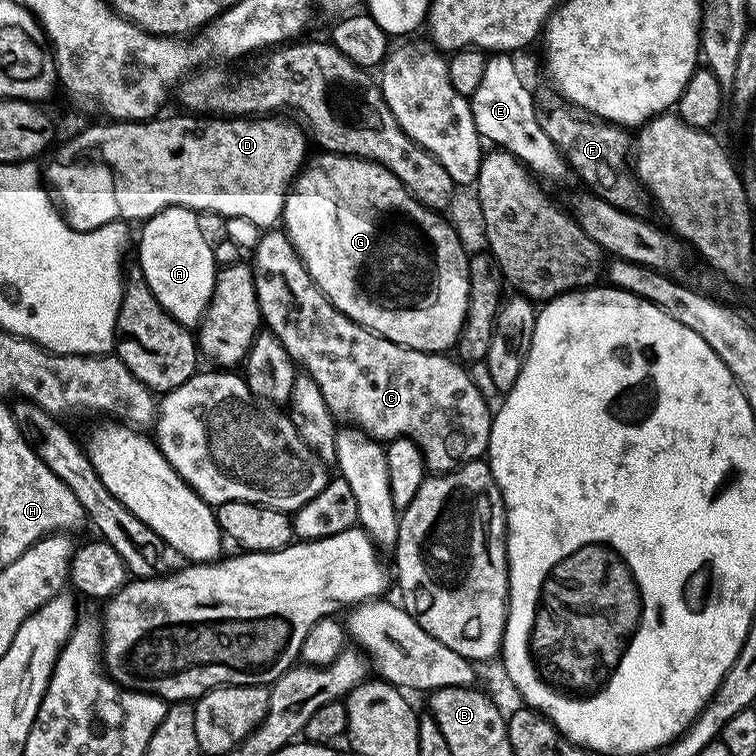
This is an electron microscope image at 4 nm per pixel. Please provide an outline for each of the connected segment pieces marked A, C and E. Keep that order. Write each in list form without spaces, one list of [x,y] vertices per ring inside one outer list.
[[[167,208],[151,218],[143,221],[140,228],[140,245],[136,248],[138,266],[146,278],[146,286],[158,298],[158,302],[172,315],[180,325],[192,330],[199,325],[208,308],[210,298],[214,294],[214,282],[218,265],[216,262],[216,249],[213,241],[208,241],[204,228],[200,225],[201,217],[190,208]]]
[[[268,230],[261,236],[264,237],[257,242],[250,263],[263,327],[282,342],[292,361],[318,382],[318,390],[322,390],[322,398],[326,398],[326,406],[333,416],[359,428],[374,440],[387,442],[400,436],[410,438],[424,455],[425,469],[432,474],[452,472],[487,453],[494,412],[489,400],[482,398],[482,390],[474,386],[471,371],[463,363],[452,361],[448,354],[423,352],[395,344],[369,328],[363,328],[341,314],[324,297],[294,250],[287,232]]]
[[[492,54],[488,56],[486,71],[482,74],[482,83],[478,90],[470,97],[474,126],[478,130],[481,141],[490,143],[497,149],[509,152],[518,158],[529,172],[537,177],[545,176],[556,184],[564,184],[568,179],[573,179],[574,173],[569,168],[566,158],[550,142],[546,130],[540,125],[538,100],[530,89],[524,85],[520,72],[511,55]]]

